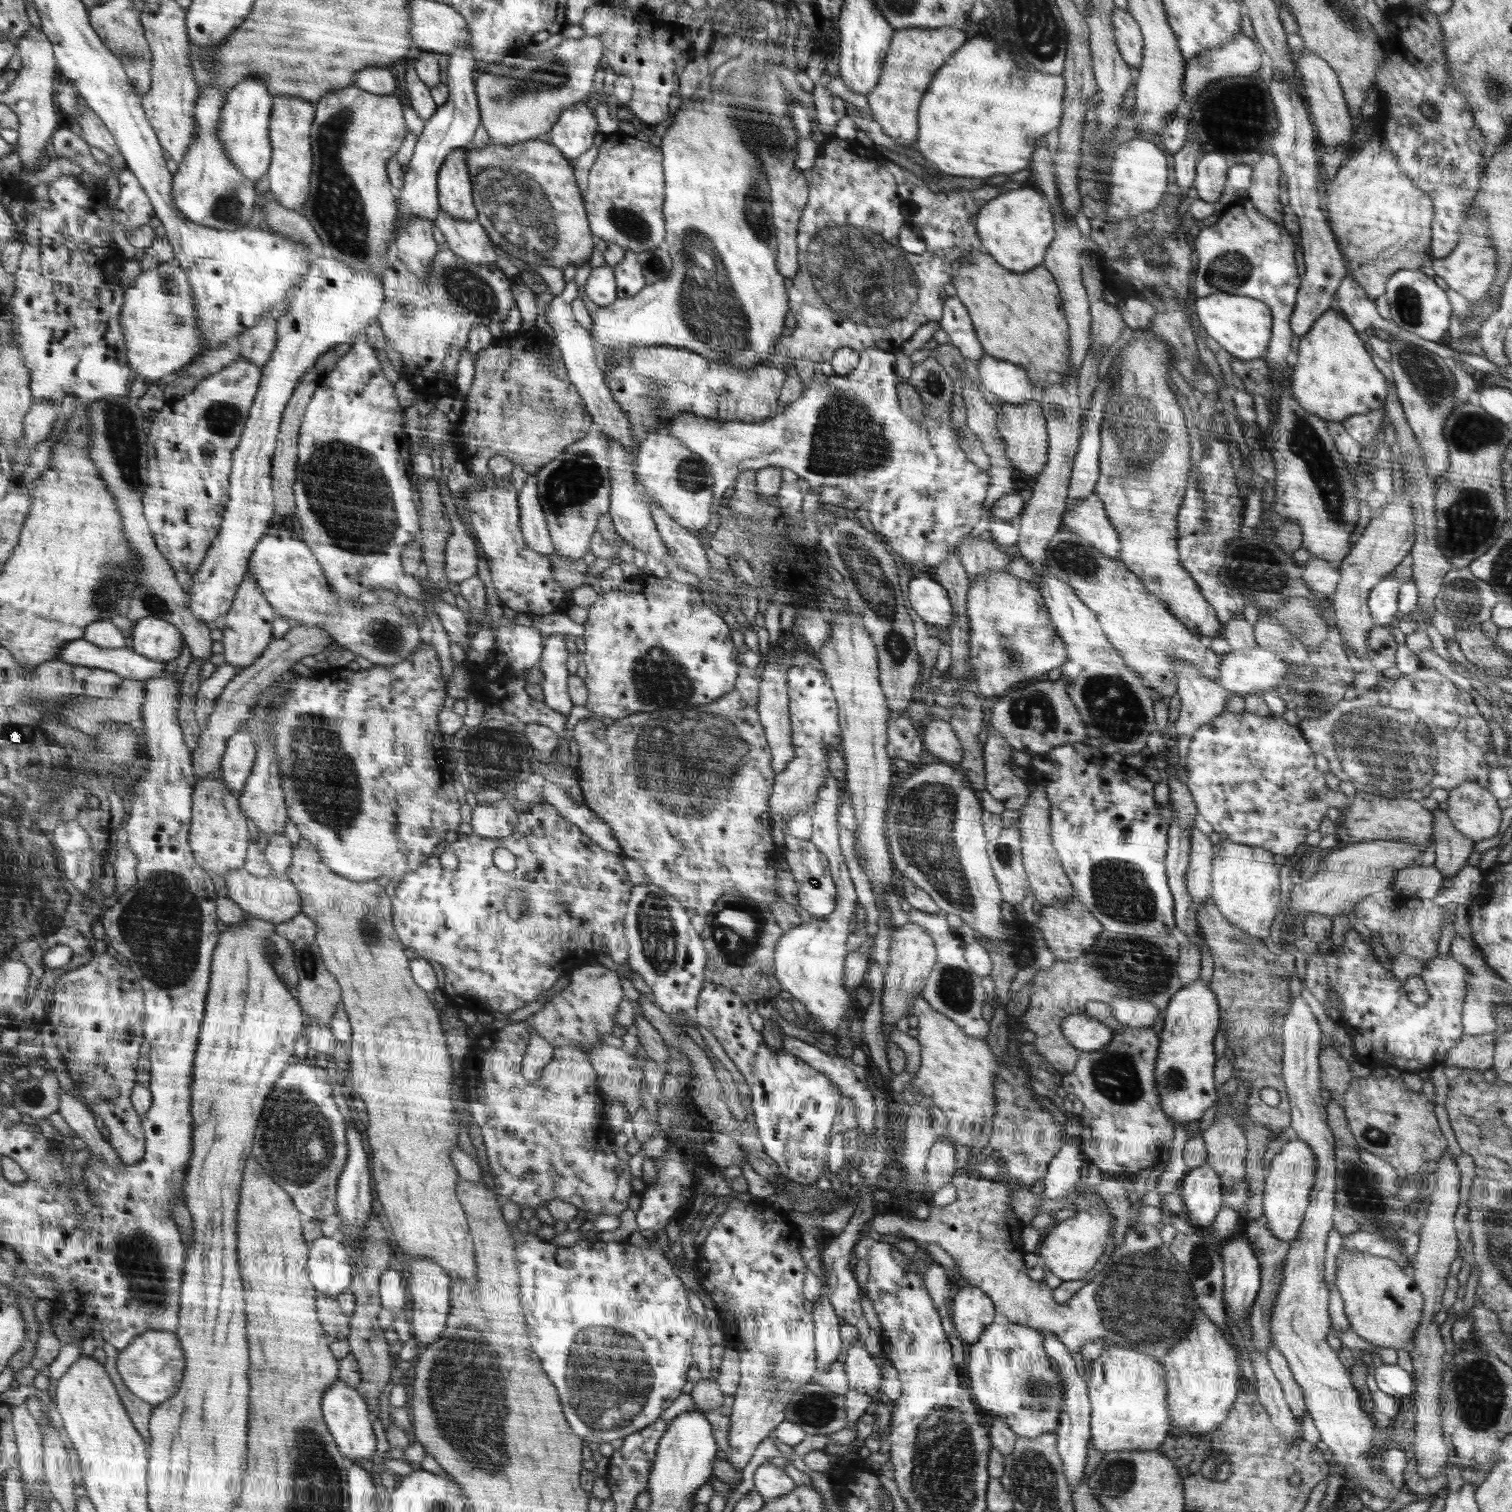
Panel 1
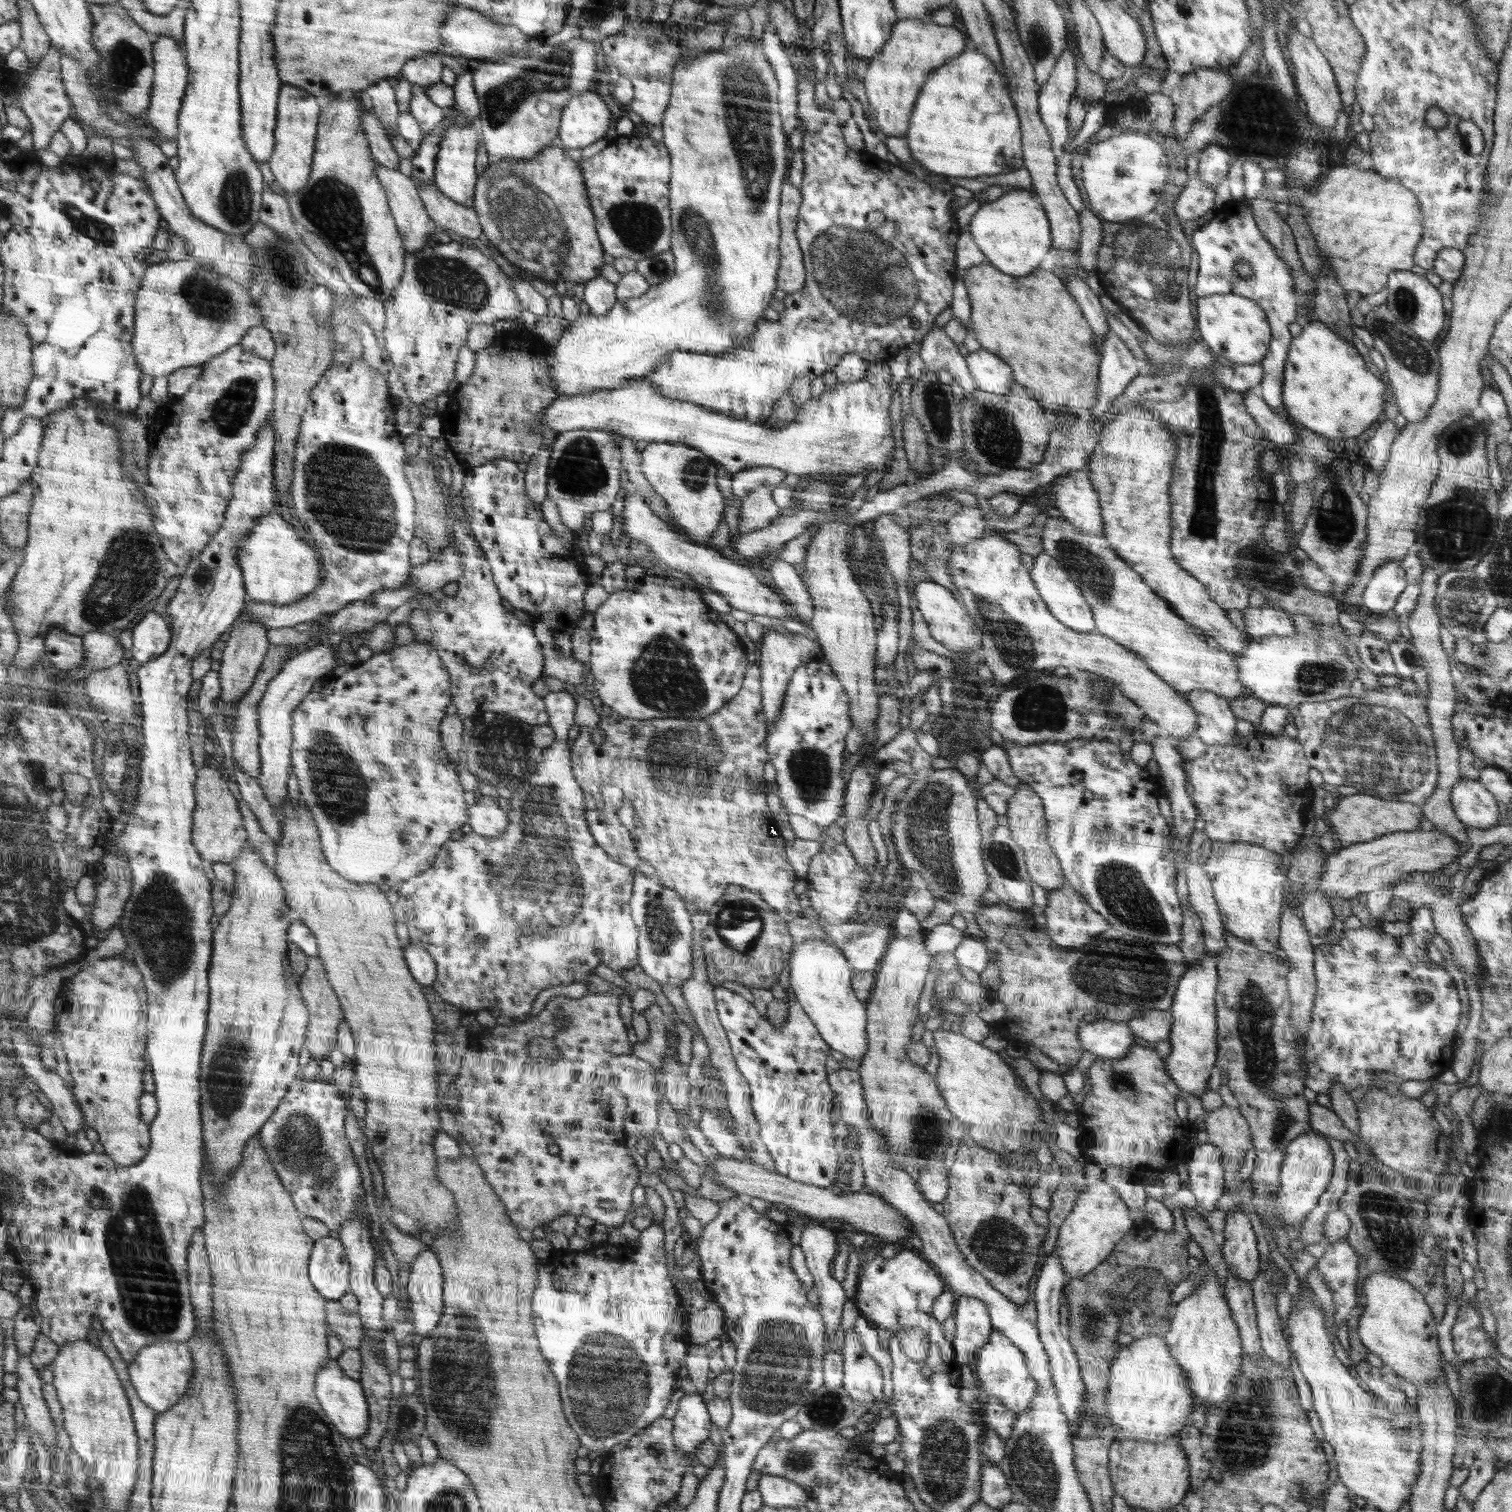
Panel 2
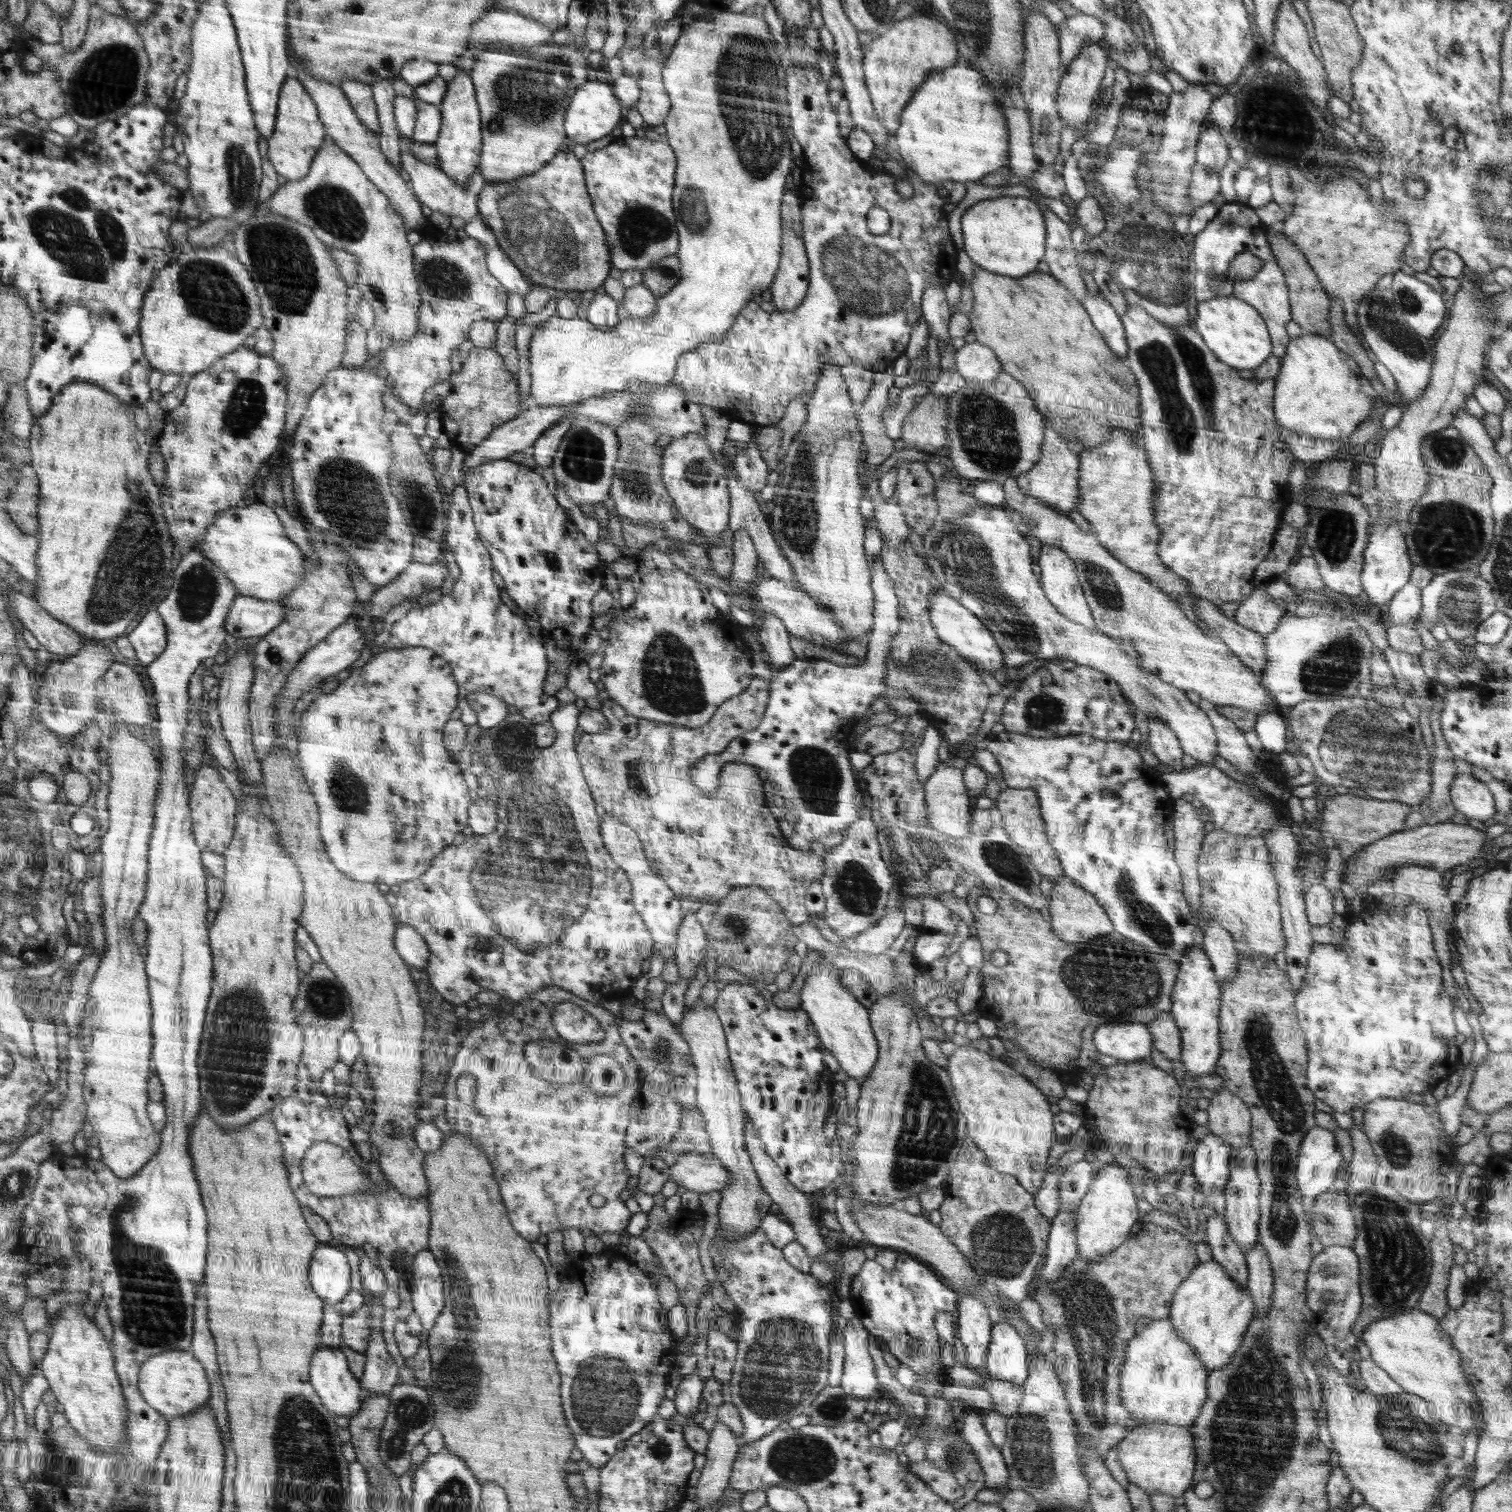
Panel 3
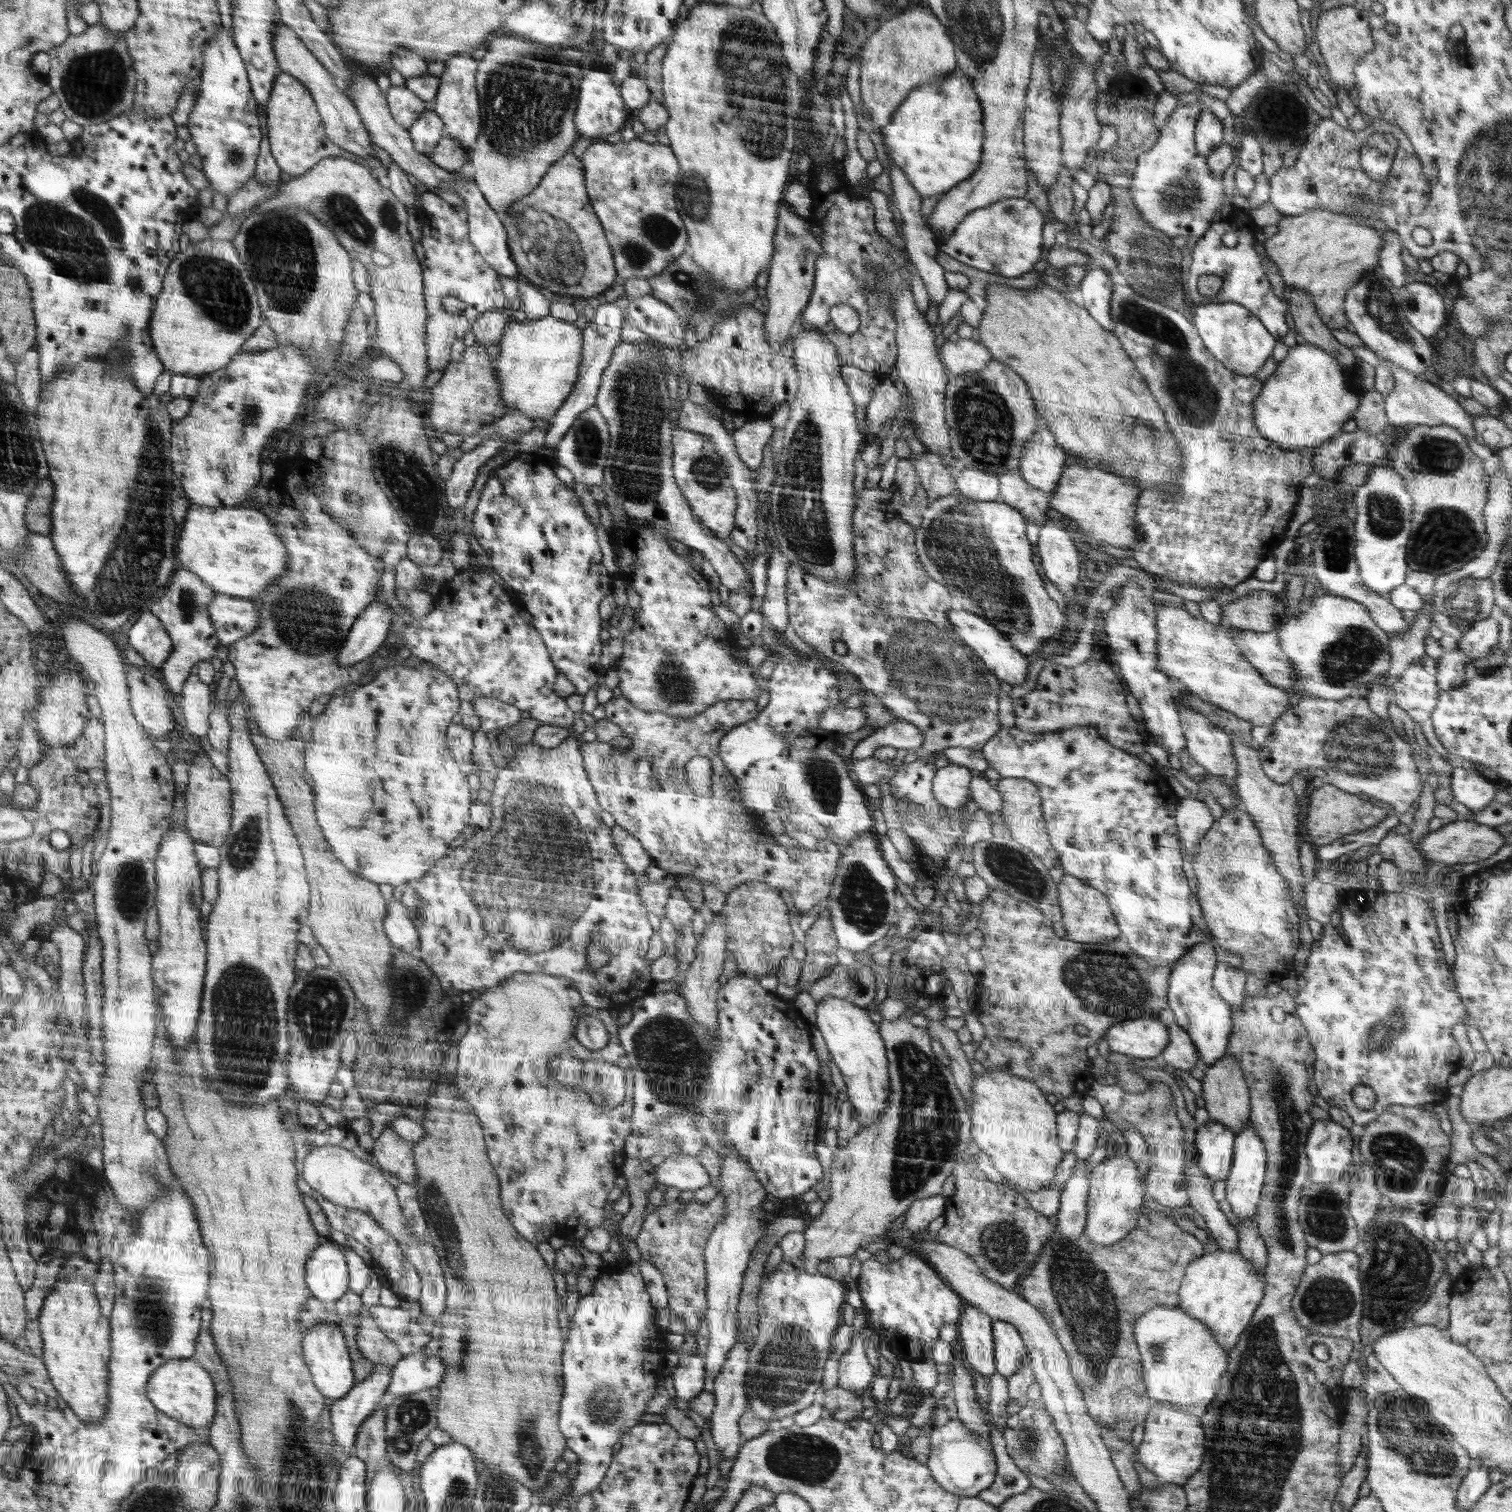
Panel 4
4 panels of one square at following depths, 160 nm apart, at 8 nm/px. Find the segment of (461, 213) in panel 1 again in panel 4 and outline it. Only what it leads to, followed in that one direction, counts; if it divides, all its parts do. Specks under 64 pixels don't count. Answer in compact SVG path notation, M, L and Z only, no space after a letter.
M460 53L451 57L446 63L444 72L438 77L440 85L430 107L442 119L444 135L451 136L456 142L459 142L459 145L466 147L470 155L480 132L478 93L475 82L478 61L472 57L471 53Z

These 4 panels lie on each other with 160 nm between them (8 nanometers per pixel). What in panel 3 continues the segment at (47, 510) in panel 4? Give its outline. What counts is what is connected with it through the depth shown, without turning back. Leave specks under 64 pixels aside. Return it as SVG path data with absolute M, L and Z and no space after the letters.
M22 477L5 503L15 518L15 524L19 524L24 532L33 535L38 535L41 529L39 515L40 501L43 499L41 489L41 480L38 477Z

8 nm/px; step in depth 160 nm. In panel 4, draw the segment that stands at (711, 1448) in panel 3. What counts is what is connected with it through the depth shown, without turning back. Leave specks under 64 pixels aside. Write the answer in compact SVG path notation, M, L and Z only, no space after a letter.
M736 1343L727 1354L720 1373L714 1378L715 1410L710 1418L707 1437L714 1439L722 1460L730 1460L738 1455L742 1447L742 1432L739 1420L743 1418L749 1406L747 1392L744 1390L744 1377L749 1369L749 1349L745 1343Z

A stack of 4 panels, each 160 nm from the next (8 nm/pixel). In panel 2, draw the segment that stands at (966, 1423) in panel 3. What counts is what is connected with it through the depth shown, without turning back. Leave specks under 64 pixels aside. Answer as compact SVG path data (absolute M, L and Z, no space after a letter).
M986 1461L983 1464L983 1495L981 1500L994 1508L1014 1500L1014 1493L1010 1490L1007 1478L997 1463Z

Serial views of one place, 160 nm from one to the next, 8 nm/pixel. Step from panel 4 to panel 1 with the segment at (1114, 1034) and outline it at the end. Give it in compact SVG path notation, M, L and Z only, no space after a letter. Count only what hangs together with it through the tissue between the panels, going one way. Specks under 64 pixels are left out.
M1085 1013L1071 1014L1062 1019L1061 1031L1078 1051L1096 1052L1110 1045L1113 1032L1108 1025Z

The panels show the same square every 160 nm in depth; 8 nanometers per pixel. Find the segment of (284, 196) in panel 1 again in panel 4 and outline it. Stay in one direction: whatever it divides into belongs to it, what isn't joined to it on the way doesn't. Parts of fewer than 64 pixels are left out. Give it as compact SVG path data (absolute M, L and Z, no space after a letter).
M280 71L280 76L272 87L270 99L267 100L265 111L272 156L281 170L292 177L304 175L322 159L336 156L352 160L372 171L364 158L344 150L328 138L314 97L306 86L294 76L290 76L290 73Z

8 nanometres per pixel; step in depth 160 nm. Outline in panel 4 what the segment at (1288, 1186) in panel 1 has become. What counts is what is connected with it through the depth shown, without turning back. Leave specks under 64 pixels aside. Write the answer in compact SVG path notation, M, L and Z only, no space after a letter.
M1332 1118L1317 1120L1305 1144L1307 1161L1312 1168L1312 1181L1326 1184L1347 1174L1352 1163L1352 1134Z

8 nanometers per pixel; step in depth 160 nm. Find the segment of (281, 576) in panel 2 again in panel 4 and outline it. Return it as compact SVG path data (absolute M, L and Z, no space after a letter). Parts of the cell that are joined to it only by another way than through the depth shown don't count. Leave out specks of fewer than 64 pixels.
M190 505L181 528L181 539L177 542L176 559L190 572L196 573L200 580L215 589L216 593L250 599L265 591L288 568L289 552L282 538L276 534L270 518L255 507L236 506L210 508L209 506Z

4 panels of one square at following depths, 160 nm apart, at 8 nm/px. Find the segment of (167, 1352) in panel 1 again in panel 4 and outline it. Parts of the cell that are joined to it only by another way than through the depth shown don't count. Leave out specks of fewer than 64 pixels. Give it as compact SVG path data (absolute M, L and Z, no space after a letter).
M167 1360L148 1380L148 1396L160 1412L193 1429L205 1430L217 1415L218 1392L214 1378L196 1360Z

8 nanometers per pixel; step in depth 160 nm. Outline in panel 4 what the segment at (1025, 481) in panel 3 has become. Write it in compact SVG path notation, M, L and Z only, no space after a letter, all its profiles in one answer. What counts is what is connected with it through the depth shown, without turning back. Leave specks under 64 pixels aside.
M1041 419L1034 434L1026 441L1019 462L1019 473L1028 484L1042 489L1050 494L1061 479L1065 468L1067 452L1057 443L1055 436Z

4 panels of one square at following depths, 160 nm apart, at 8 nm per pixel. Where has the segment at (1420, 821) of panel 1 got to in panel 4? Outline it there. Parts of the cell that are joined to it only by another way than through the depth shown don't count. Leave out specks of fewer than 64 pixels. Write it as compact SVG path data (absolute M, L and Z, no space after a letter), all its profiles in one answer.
M1330 782L1310 794L1308 800L1308 812L1306 812L1306 830L1308 833L1305 840L1309 841L1315 849L1332 844L1348 834L1358 834L1358 832L1366 832L1378 826L1380 822L1384 822L1388 818L1388 812L1370 802L1364 802L1358 796L1346 793L1335 788Z

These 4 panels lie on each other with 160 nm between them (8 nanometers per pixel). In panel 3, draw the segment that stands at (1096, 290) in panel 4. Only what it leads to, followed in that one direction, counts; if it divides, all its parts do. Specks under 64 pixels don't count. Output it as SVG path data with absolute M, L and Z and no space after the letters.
M1088 292L1081 304L1088 312L1093 326L1102 333L1104 342L1110 348L1110 352L1114 352L1120 360L1126 363L1128 344L1125 330L1118 314L1110 306L1110 302L1102 294Z

